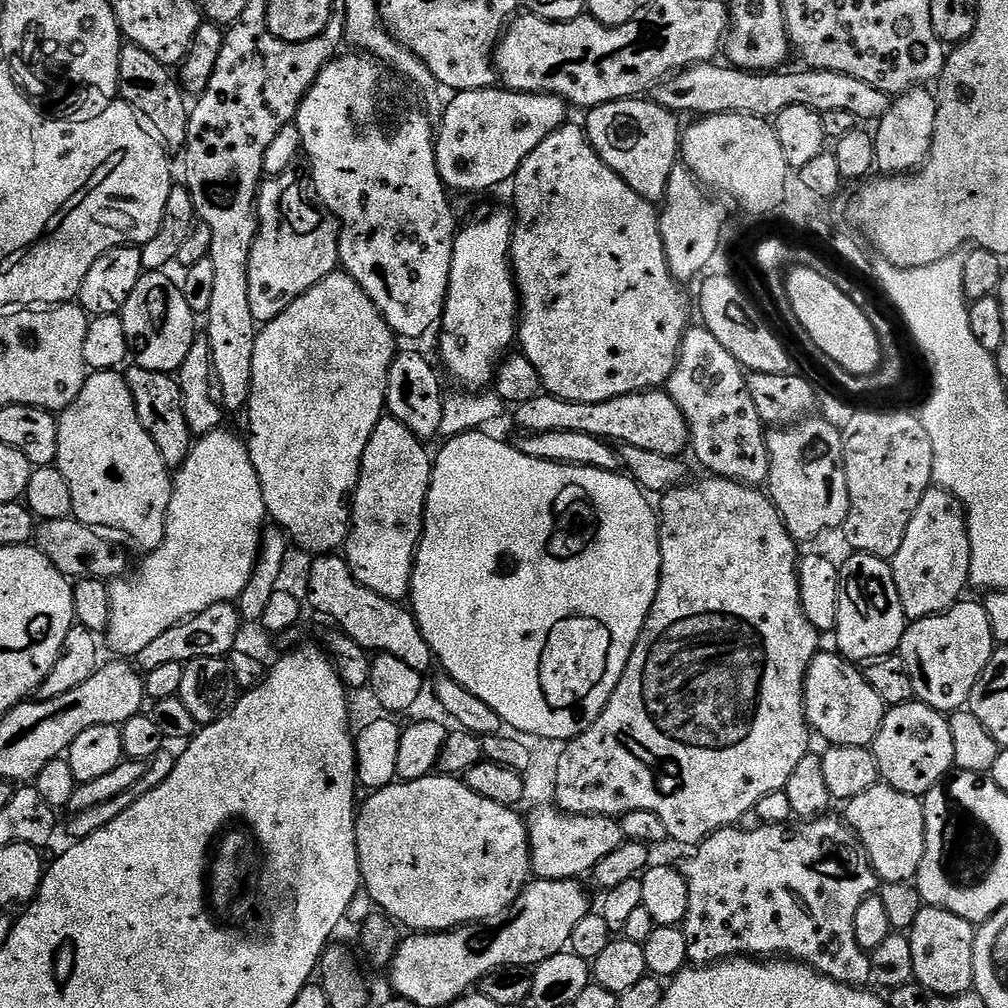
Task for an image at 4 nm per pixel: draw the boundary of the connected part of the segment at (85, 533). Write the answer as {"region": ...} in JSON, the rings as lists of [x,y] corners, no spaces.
{"region":[[[75,518],[66,520],[42,520],[36,525],[34,533],[34,546],[46,558],[50,558],[53,566],[60,571],[63,576],[75,578],[76,580],[102,580],[111,582],[127,573],[128,556],[120,548],[115,548],[110,541],[107,540],[107,535],[101,534],[97,529],[89,528],[87,524],[81,524]]]}

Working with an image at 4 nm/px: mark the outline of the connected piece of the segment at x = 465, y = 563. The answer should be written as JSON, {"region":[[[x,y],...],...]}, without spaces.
{"region":[[[484,430],[470,431],[452,439],[445,439],[442,444],[444,449],[438,454],[435,453],[432,466],[432,481],[430,482],[430,490],[424,507],[424,533],[420,536],[420,544],[416,547],[416,561],[412,567],[412,587],[410,589],[410,601],[412,600],[412,604],[410,603],[410,611],[415,616],[422,634],[430,646],[433,657],[438,661],[439,667],[441,664],[444,667],[441,669],[447,675],[453,676],[462,686],[466,686],[466,690],[470,690],[470,694],[478,694],[478,698],[482,698],[482,702],[486,702],[486,706],[490,706],[490,710],[497,712],[501,721],[507,727],[509,724],[510,727],[517,728],[517,730],[512,729],[517,733],[525,732],[525,734],[520,733],[525,737],[541,736],[544,740],[567,742],[573,740],[576,736],[582,735],[600,717],[602,710],[606,710],[606,706],[626,670],[626,662],[630,662],[630,654],[642,634],[646,618],[654,606],[654,598],[658,594],[658,582],[660,581],[660,522],[653,505],[652,508],[648,505],[649,497],[644,489],[631,476],[621,474],[619,471],[607,472],[597,468],[583,468],[581,464],[555,464],[538,458],[530,458],[518,451],[509,441],[507,444],[504,440],[495,440],[494,437],[487,436],[486,433],[488,432]]]}

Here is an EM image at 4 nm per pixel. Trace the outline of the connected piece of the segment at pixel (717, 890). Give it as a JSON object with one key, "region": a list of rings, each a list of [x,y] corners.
{"region":[[[829,814],[819,820],[805,820],[803,822],[789,822],[787,824],[760,824],[756,828],[744,829],[744,826],[719,828],[715,834],[695,845],[692,857],[682,864],[682,871],[686,884],[690,890],[690,906],[686,910],[686,918],[682,925],[686,934],[686,954],[689,961],[696,966],[718,964],[722,960],[731,960],[738,956],[749,958],[787,958],[806,964],[822,976],[828,976],[840,984],[864,986],[872,980],[872,957],[858,946],[858,938],[854,934],[854,914],[858,906],[867,896],[873,895],[878,888],[878,877],[868,860],[862,842],[855,832],[848,827],[843,819],[835,820],[835,815]]]}

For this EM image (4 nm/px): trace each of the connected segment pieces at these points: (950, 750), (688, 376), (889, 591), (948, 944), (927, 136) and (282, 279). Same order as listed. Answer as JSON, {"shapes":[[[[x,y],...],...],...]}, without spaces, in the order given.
{"shapes":[[[[909,702],[889,707],[885,711],[884,721],[878,730],[876,740],[870,747],[873,754],[876,755],[881,781],[902,794],[923,798],[928,795],[935,784],[945,779],[954,768],[954,738],[950,738],[948,716],[928,704]]],[[[692,326],[685,332],[666,391],[686,418],[690,452],[696,455],[705,473],[749,486],[760,486],[767,481],[768,432],[754,406],[754,398],[750,398],[746,369],[710,328]]],[[[862,552],[852,554],[839,569],[840,601],[834,639],[840,655],[853,662],[882,660],[893,655],[904,637],[906,617],[902,598],[898,598],[898,586],[894,586],[891,563]]],[[[926,906],[914,918],[914,926],[907,933],[910,950],[914,950],[914,979],[934,996],[957,996],[973,991],[974,942],[976,928],[973,921],[958,918],[941,908]]],[[[927,87],[912,88],[909,92],[901,92],[889,103],[886,114],[878,121],[874,139],[876,141],[875,167],[884,174],[911,174],[924,163],[932,149],[932,139],[936,133],[936,119],[938,118],[938,100],[935,95],[928,93]]],[[[289,170],[282,176],[273,176],[261,183],[255,202],[256,210],[256,237],[254,246],[250,250],[250,266],[248,277],[250,278],[250,314],[254,314],[257,325],[268,324],[290,302],[294,302],[306,290],[310,290],[322,278],[326,278],[331,272],[337,271],[340,264],[340,222],[335,216],[318,207],[314,188],[307,179],[295,176],[295,171]]]]}

